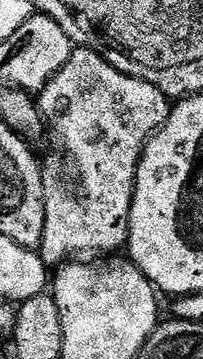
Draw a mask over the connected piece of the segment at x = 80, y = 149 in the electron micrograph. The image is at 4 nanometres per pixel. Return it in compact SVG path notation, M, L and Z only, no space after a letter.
M74 47L71 58L67 62L67 66L63 66L63 70L59 72L47 84L47 86L39 93L39 107L41 110L41 119L51 131L57 135L59 143L65 147L65 152L69 155L69 160L73 163L73 172L77 175L77 185L64 184L61 180L46 179L45 182L45 221L43 222L43 238L41 239L41 247L39 249L46 268L56 270L62 264L70 262L93 262L98 258L108 257L110 254L117 252L126 247L129 243L129 215L131 214L131 202L135 194L135 182L137 181L137 171L139 170L139 162L141 155L145 152L145 147L157 131L167 122L171 111L170 97L158 90L155 86L151 86L151 82L143 82L134 76L123 74L119 70L115 70L115 66L111 66L98 52L94 52L92 48Z

